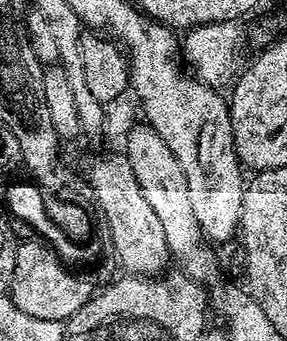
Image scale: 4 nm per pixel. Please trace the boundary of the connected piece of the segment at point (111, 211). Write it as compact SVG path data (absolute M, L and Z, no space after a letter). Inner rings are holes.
M118 152L98 158L86 172L86 180L102 214L107 240L108 237L112 240L112 249L124 268L121 270L128 275L163 274L169 268L168 263L170 264L165 230L157 212L150 207L149 200L143 195L127 157Z

